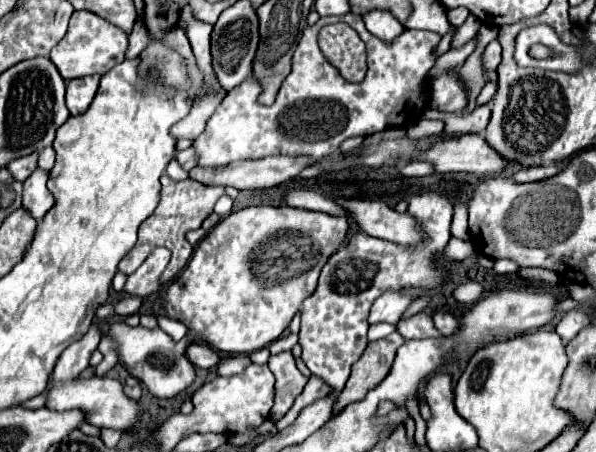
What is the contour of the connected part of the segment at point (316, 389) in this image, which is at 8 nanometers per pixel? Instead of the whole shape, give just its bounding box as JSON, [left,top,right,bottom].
[275,376,331,430]

